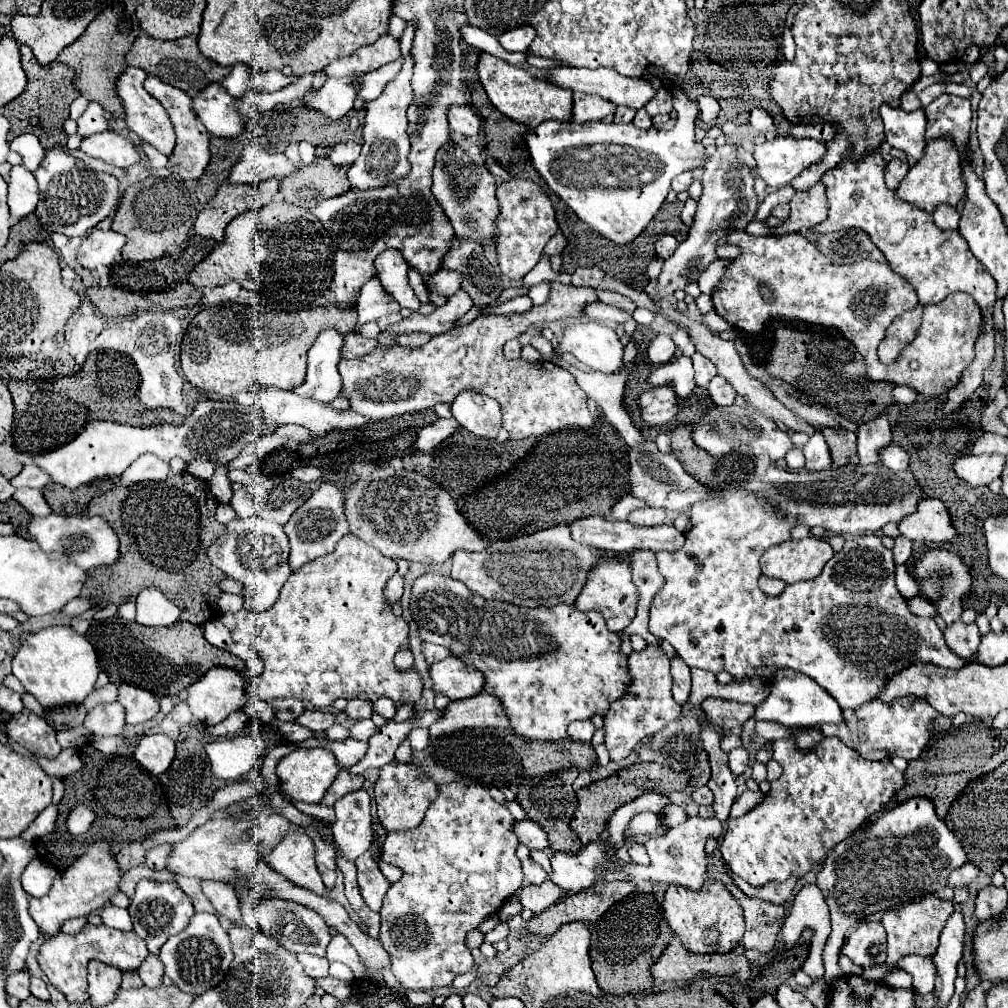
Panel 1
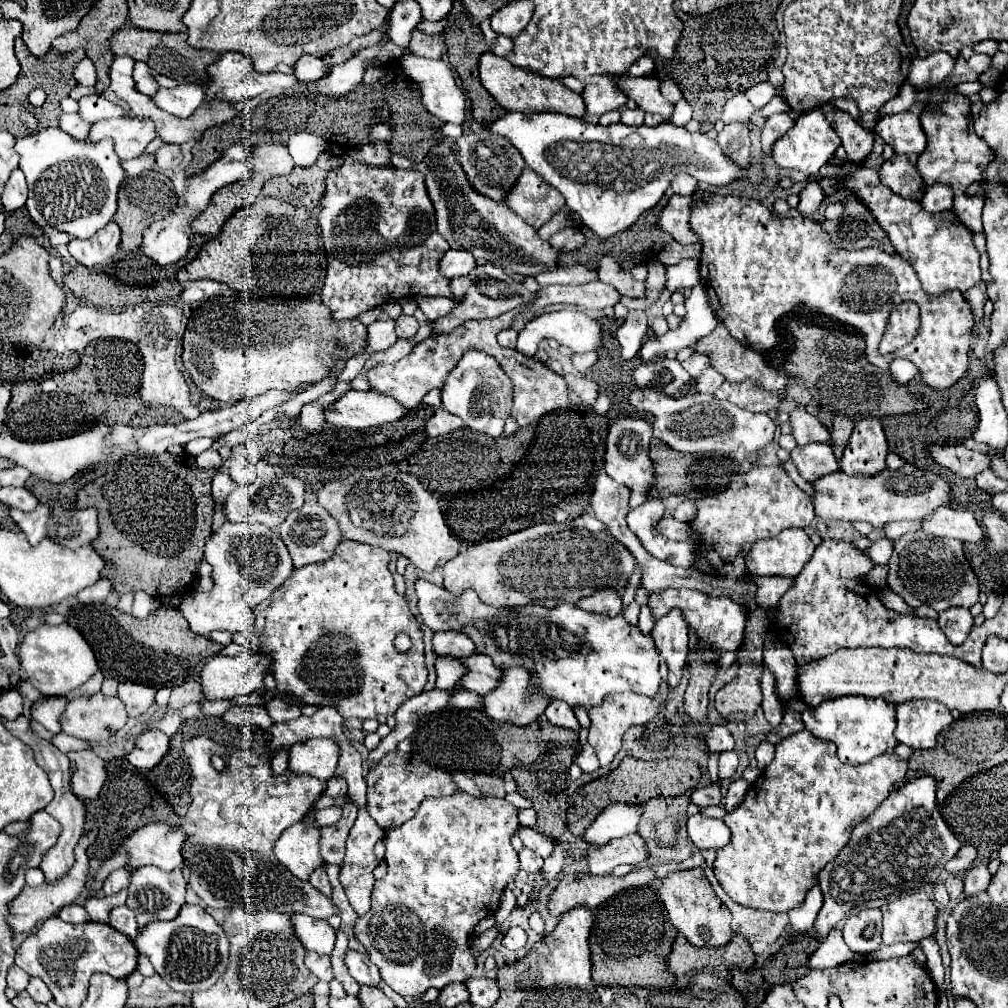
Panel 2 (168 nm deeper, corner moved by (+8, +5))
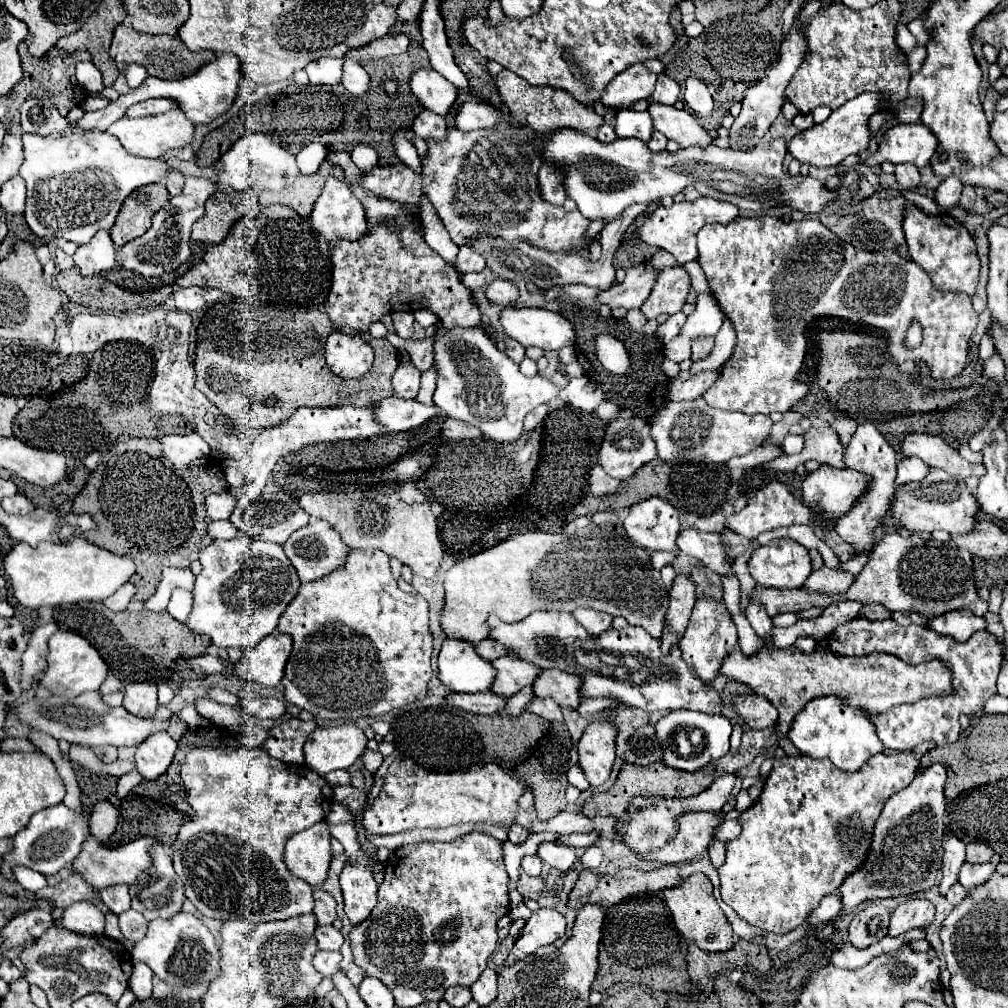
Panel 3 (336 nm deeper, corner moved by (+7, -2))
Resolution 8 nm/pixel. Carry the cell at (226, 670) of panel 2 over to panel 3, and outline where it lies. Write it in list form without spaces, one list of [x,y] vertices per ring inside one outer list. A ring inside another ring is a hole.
[[[272,632],[270,636],[266,636],[266,640],[262,640],[262,644],[250,650],[240,664],[234,666],[236,676],[258,682],[262,686],[276,686],[284,676],[284,666],[290,652],[290,636],[282,632]]]

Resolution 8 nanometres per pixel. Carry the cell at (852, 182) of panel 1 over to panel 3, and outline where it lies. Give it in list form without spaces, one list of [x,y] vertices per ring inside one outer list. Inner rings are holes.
[[[910,206],[904,214],[904,234],[906,234],[906,242],[908,242],[908,250],[910,250],[910,258],[920,264],[926,272],[930,272],[930,278],[934,282],[936,288],[940,290],[950,290],[950,292],[964,292],[968,296],[974,294],[976,284],[978,284],[978,274],[980,274],[980,258],[976,254],[976,244],[972,240],[972,236],[968,234],[968,230],[954,220],[948,214],[938,214],[938,216],[930,216],[926,212],[922,212],[916,206]]]

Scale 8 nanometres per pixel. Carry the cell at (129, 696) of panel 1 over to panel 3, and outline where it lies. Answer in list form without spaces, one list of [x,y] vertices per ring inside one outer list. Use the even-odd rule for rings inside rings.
[[[132,682],[124,690],[124,708],[140,718],[152,718],[158,706],[156,684]]]

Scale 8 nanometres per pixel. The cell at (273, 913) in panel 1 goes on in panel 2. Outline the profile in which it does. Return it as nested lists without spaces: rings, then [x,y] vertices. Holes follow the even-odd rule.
[[[301,913],[291,915],[291,925],[295,937],[307,951],[315,951],[321,955],[331,955],[335,945],[335,931],[323,919],[313,919]]]

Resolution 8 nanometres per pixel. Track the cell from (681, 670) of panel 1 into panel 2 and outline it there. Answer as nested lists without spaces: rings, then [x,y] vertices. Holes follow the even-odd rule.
[[[679,609],[669,611],[665,617],[661,617],[651,633],[655,647],[663,655],[667,663],[667,683],[671,689],[675,689],[681,681],[681,673],[687,661],[687,645],[689,645],[689,629]]]

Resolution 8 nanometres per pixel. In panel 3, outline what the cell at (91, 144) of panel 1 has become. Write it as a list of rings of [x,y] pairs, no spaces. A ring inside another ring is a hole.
[[[170,110],[164,114],[156,114],[156,116],[148,116],[148,118],[120,118],[116,120],[108,132],[112,136],[116,136],[122,146],[134,154],[134,156],[142,156],[142,158],[160,158],[166,150],[172,148],[182,148],[186,144],[192,142],[194,138],[194,124],[182,114],[182,110]]]

